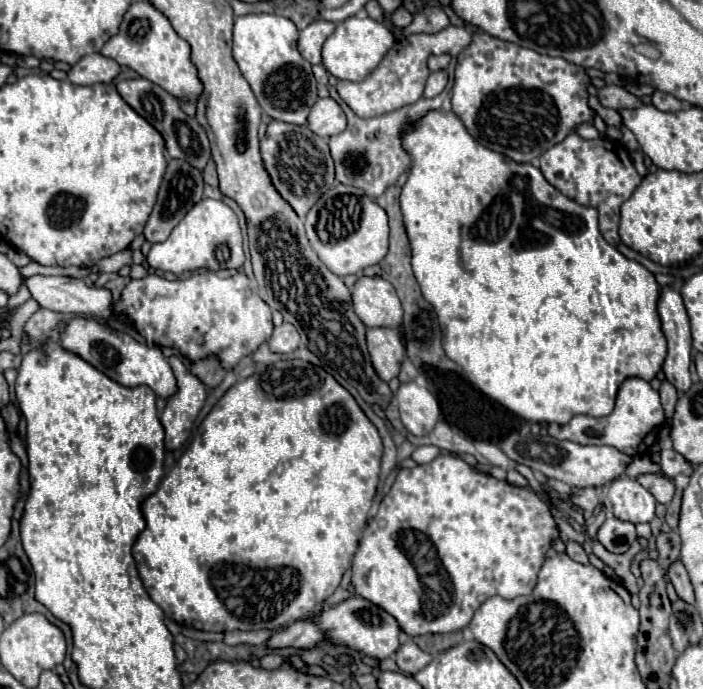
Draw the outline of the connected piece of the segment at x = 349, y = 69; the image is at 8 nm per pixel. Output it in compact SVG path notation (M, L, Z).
M351 16L345 22L337 24L335 32L325 40L323 44L323 66L329 74L333 74L339 80L351 80L359 82L365 80L383 60L383 56L393 48L395 36L393 32L379 20L373 20L369 16Z

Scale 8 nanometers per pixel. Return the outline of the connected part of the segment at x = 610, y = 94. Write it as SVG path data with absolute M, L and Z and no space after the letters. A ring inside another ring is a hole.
M605 86L599 90L599 100L603 106L613 108L613 110L623 110L623 108L639 108L641 100L627 92L621 86Z

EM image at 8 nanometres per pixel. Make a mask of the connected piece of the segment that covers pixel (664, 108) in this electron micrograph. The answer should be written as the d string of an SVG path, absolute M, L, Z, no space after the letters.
M657 90L657 92L651 96L651 100L653 100L653 106L659 108L661 112L677 112L677 110L683 108L683 102L677 100L675 96L667 94L667 92L659 92L659 90Z

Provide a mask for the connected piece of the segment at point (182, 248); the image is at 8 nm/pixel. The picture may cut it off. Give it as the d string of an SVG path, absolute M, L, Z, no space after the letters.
M211 198L195 204L189 214L173 228L171 236L163 244L153 244L151 252L147 254L149 266L173 274L183 274L197 268L207 268L213 272L221 268L241 268L243 260L243 234L235 212L225 202Z

